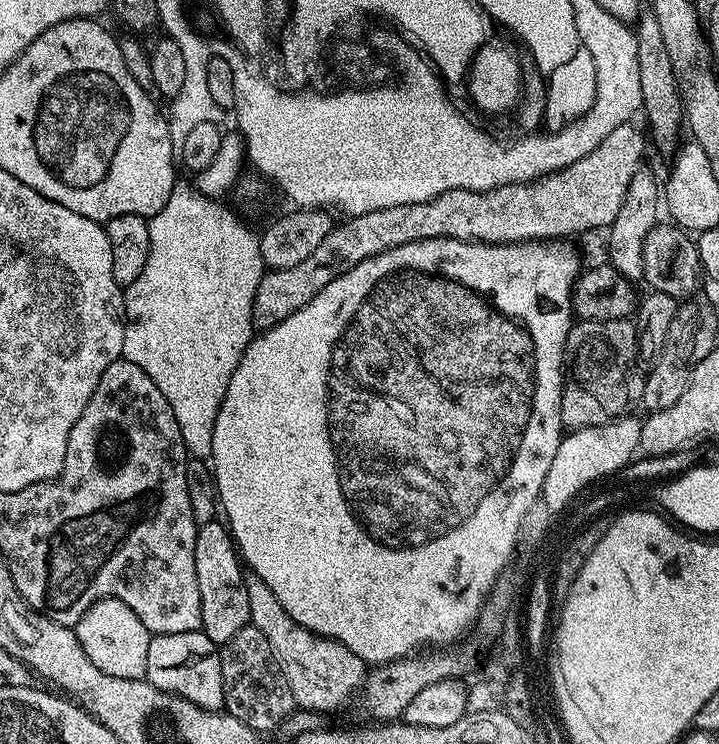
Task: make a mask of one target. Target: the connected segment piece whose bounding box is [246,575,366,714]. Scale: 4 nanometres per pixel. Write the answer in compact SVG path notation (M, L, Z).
M249 575L246 579L246 594L250 594L251 627L266 634L266 642L270 642L272 652L284 670L290 694L294 694L301 709L313 714L328 712L331 708L346 703L351 692L361 691L366 679L366 665L362 658L355 656L339 640L334 640L331 636L318 636L294 622L294 618L282 610L282 602L274 598L274 590L270 590L262 578Z

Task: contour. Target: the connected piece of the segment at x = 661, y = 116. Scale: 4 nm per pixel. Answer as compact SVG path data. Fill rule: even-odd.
M650 10L641 11L634 21L634 31L638 42L638 82L642 82L642 112L648 115L648 124L652 127L652 136L656 139L656 148L665 158L675 156L682 143L682 95L676 78L674 62L662 42L662 30L658 27L658 18Z

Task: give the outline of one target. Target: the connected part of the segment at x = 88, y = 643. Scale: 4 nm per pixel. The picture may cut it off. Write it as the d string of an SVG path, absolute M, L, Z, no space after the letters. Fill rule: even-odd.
M106 598L96 600L82 614L82 618L74 626L78 642L82 642L82 650L86 650L86 658L102 670L102 674L110 674L114 678L130 678L131 680L143 680L148 674L148 655L150 654L150 642L152 636L142 626L142 618L126 606L126 602Z

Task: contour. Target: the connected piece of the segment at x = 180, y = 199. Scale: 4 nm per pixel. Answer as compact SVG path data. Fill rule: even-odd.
M177 182L170 198L166 198L166 206L158 210L148 220L150 230L150 254L146 258L146 266L142 266L142 274L134 278L132 284L123 289L124 294L124 350L123 359L134 362L162 390L162 398L170 402L170 410L174 410L174 418L178 422L178 430L182 434L182 442L187 448L189 457L207 461L212 454L214 446L214 422L218 418L218 410L226 398L226 386L230 386L230 378L234 370L238 370L238 362L242 362L242 354L248 349L248 343L254 335L252 322L252 307L254 306L254 294L258 294L258 282L262 282L266 271L262 262L262 250L260 249L260 237L254 231L251 232L234 213L228 208L223 208L219 199L212 199L204 193L200 193L191 183Z

